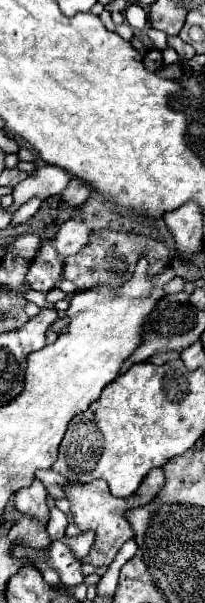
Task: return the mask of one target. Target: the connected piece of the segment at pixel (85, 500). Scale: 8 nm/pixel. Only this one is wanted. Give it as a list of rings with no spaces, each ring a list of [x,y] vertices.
[[[154,468],[140,484],[140,488],[128,496],[128,498],[116,498],[108,492],[108,486],[104,480],[94,480],[90,484],[68,484],[66,486],[66,498],[70,500],[70,512],[74,516],[74,524],[80,530],[94,530],[96,532],[96,540],[88,552],[88,556],[82,562],[88,562],[92,566],[110,566],[114,556],[118,554],[120,546],[134,538],[134,532],[126,520],[126,512],[138,506],[148,504],[164,486],[164,470],[162,468]]]

